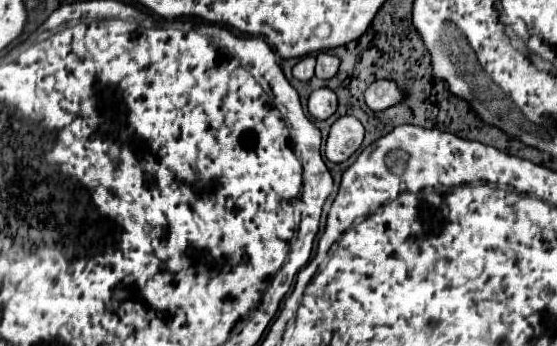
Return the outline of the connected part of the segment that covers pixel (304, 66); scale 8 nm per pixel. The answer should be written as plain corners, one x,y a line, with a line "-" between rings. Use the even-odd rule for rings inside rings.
304,56
294,68
292,68
294,78
308,82
314,76
314,56

